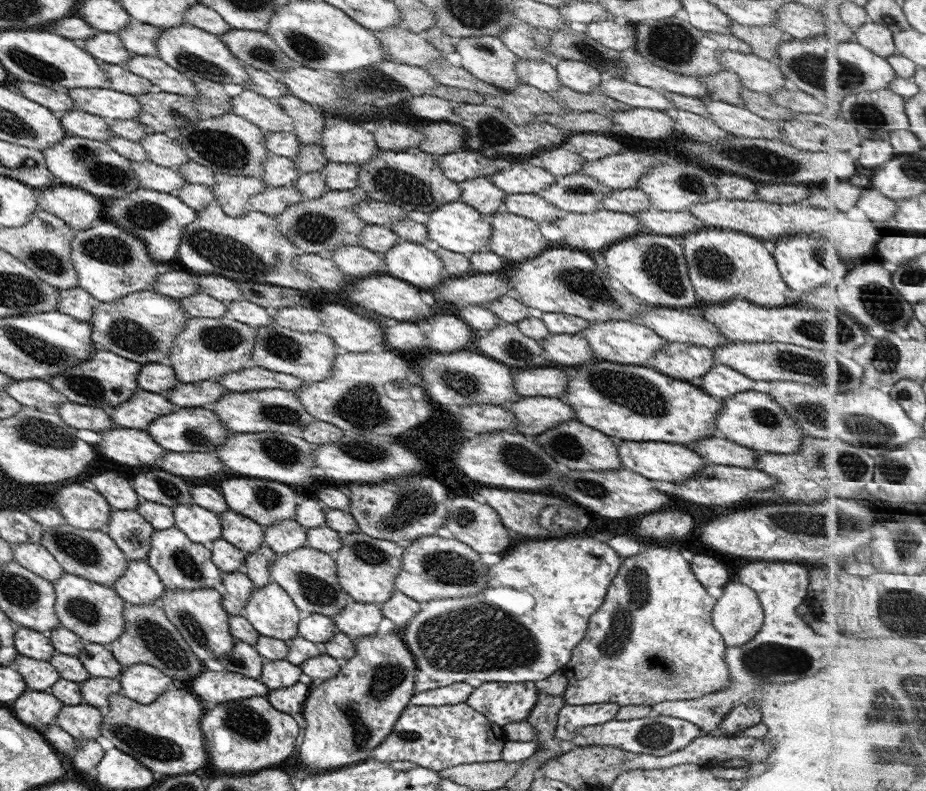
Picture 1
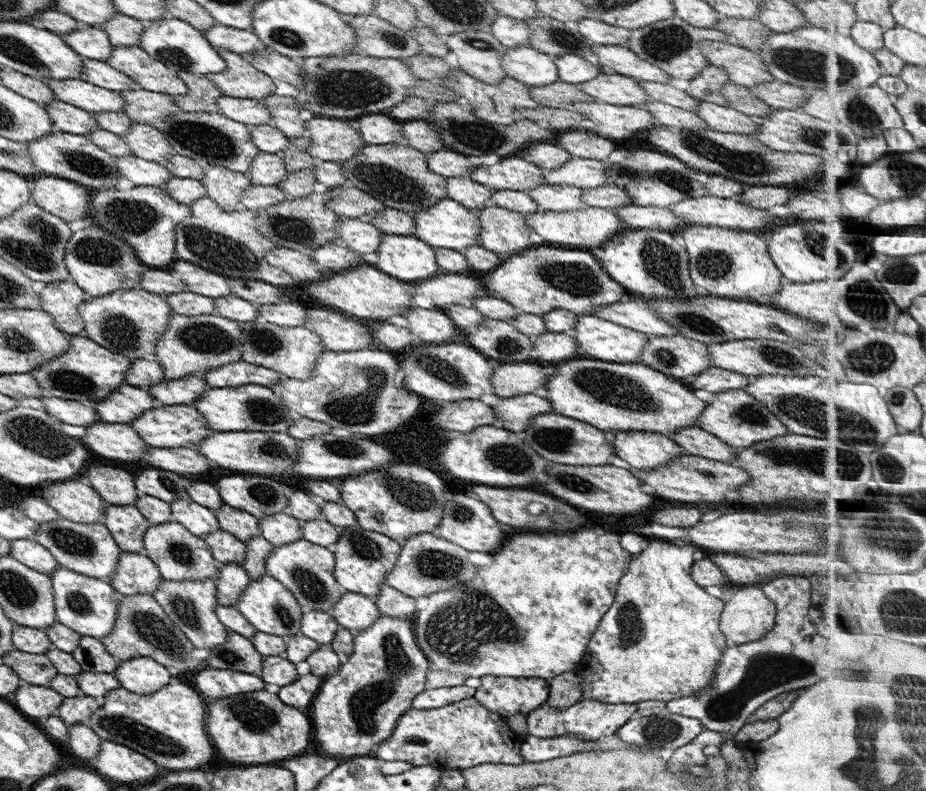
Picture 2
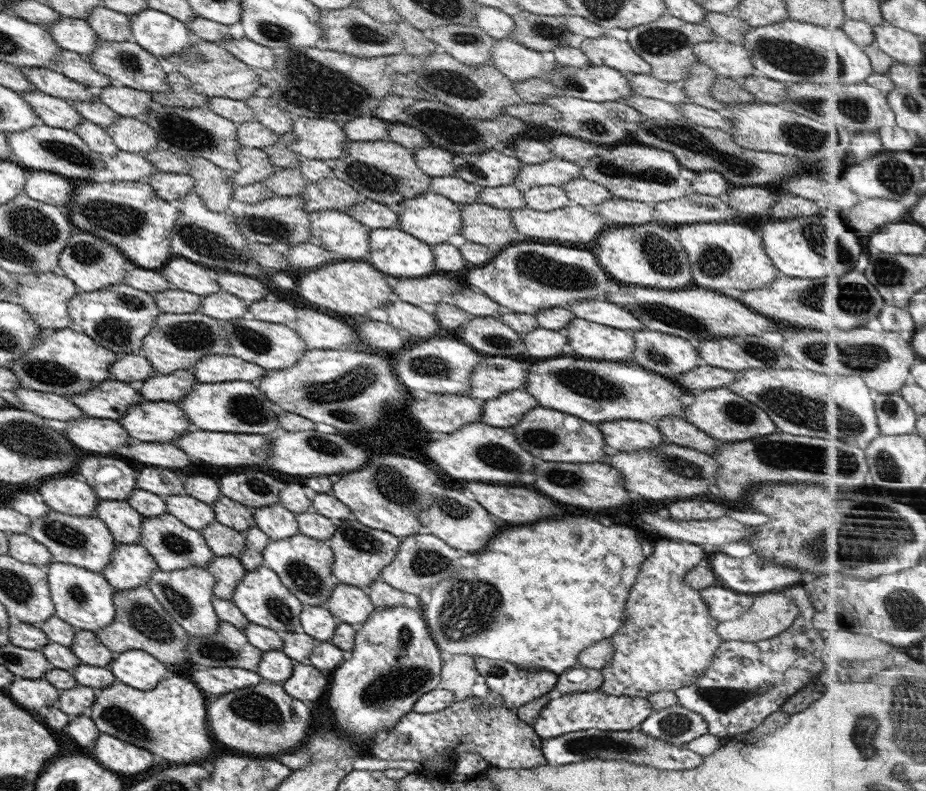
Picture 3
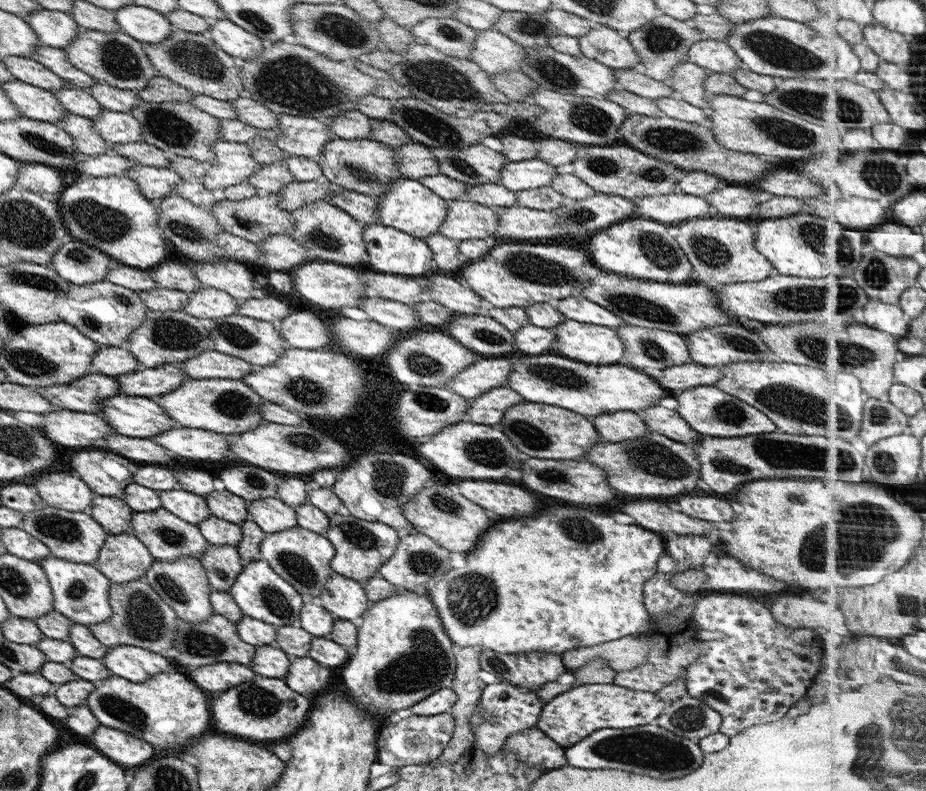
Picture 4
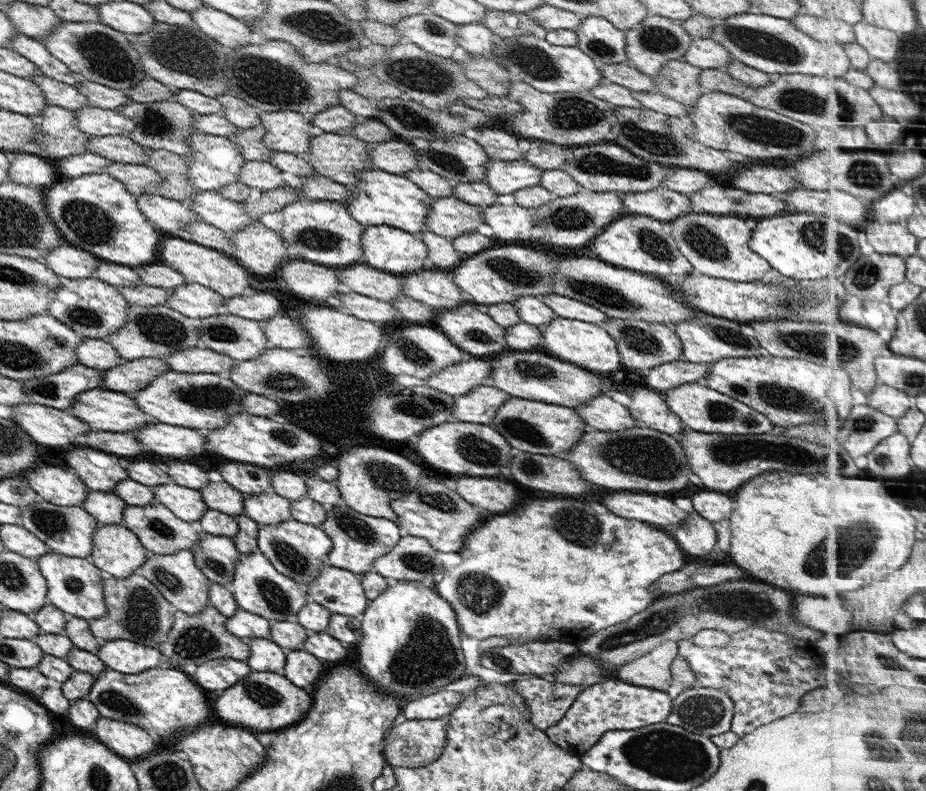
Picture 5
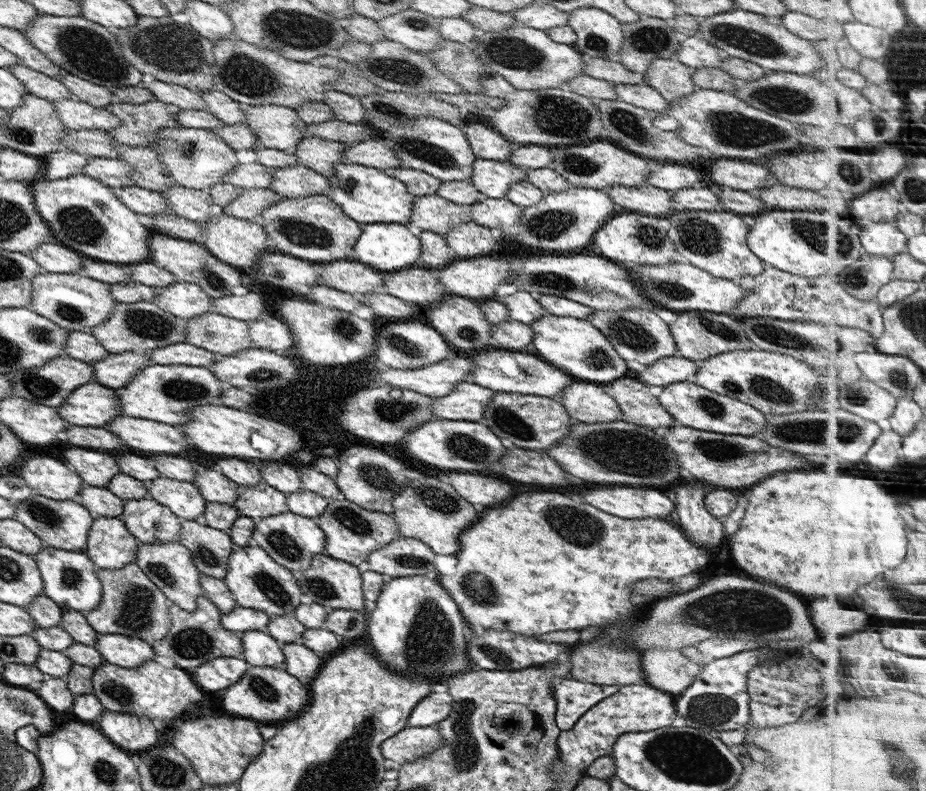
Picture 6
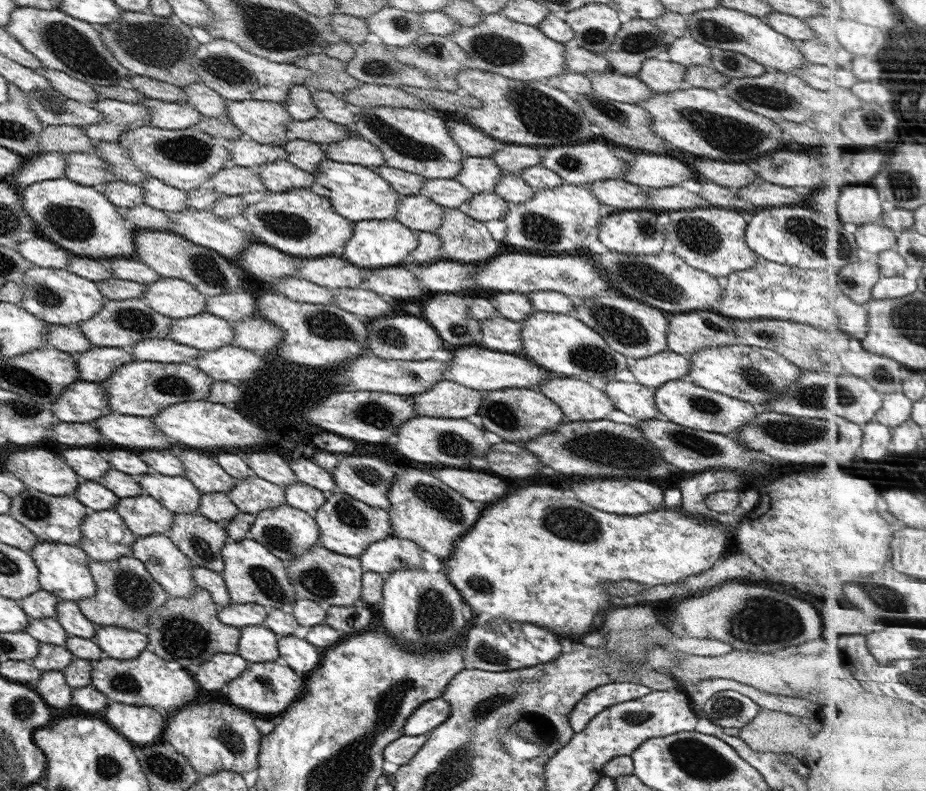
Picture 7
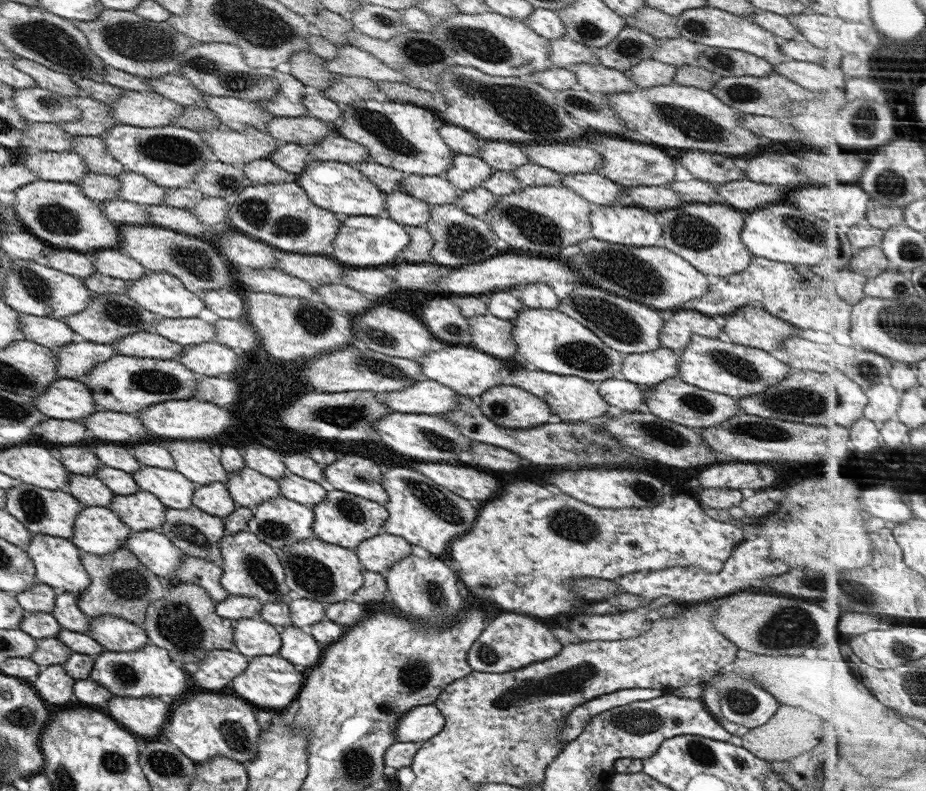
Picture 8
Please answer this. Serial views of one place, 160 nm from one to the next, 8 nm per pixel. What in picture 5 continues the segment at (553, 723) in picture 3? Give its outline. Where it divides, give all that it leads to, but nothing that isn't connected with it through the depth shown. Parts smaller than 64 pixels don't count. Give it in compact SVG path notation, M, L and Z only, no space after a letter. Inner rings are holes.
M618 680L604 681L603 683L593 684L585 688L585 690L581 690L577 694L577 700L571 703L571 706L563 714L563 718L557 724L545 729L544 732L551 739L552 743L555 743L565 752L570 753L571 756L578 757L588 748L591 748L601 735L609 731L632 730L666 721L672 707L672 699L673 693L671 691L663 692L658 689L634 686Z

